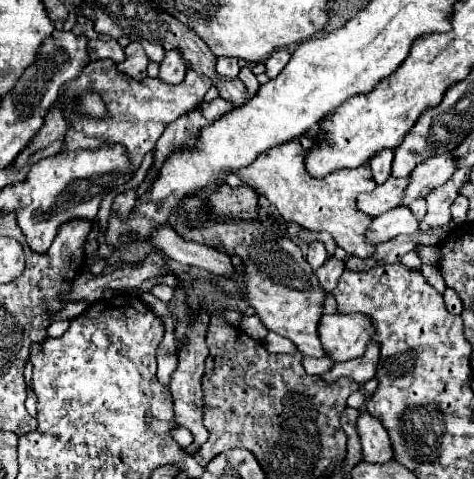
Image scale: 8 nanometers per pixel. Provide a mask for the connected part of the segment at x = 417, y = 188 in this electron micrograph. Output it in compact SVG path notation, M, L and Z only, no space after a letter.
M452 152L424 160L410 174L410 184L406 186L402 204L398 204L398 206L410 206L414 200L424 198L426 194L430 194L430 190L434 190L434 188L442 186L446 180L450 180L454 170L456 170L456 160L454 160Z

